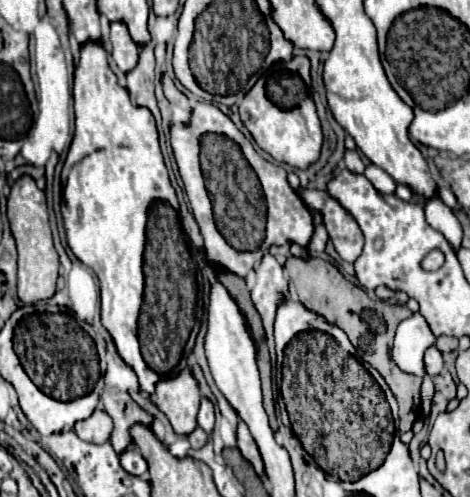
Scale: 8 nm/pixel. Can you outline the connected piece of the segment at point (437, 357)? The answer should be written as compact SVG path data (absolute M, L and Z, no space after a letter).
M430 346L430 350L426 350L424 354L424 368L428 376L436 376L442 370L442 354L438 352L436 346Z

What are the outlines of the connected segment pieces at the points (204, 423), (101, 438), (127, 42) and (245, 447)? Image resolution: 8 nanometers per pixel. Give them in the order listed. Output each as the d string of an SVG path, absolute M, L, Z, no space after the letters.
M202 398L202 404L200 404L198 426L200 426L208 436L212 436L212 430L214 430L214 406L212 406L212 402L206 400L206 398Z
M94 410L94 414L86 420L80 420L76 426L76 434L84 440L84 442L92 442L92 444L104 444L110 438L112 432L112 420L106 412L102 410Z
M110 24L110 42L112 42L112 60L122 72L130 72L138 62L138 46L132 42L126 24Z
M240 420L238 422L238 450L242 452L242 456L254 466L254 470L258 472L258 476L264 476L264 466L262 466L262 458L260 458L260 452L258 452L258 446L248 430L248 426Z

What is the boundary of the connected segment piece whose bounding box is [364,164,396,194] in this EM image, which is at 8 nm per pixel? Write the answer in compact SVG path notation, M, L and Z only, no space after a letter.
M374 164L366 166L364 176L366 176L366 178L372 182L372 186L374 186L378 192L382 192L382 194L392 194L392 192L396 190L396 182L390 178L390 174L386 174L382 168L378 168L378 166L374 166Z

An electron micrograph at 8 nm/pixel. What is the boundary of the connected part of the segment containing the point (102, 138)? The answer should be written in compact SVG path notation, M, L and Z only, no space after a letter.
M86 42L80 48L80 62L73 83L76 132L68 158L62 168L62 186L64 186L62 216L64 216L66 240L74 256L96 272L102 292L102 324L112 336L120 358L136 372L140 390L152 396L154 386L158 384L160 378L158 374L148 370L140 354L140 344L136 334L138 310L142 306L142 290L144 290L142 264L144 264L144 246L146 246L146 220L148 220L148 210L154 202L162 200L178 210L178 199L162 160L154 116L150 114L150 110L134 106L128 98L128 92L118 86L116 76L108 66L108 54L104 46Z

